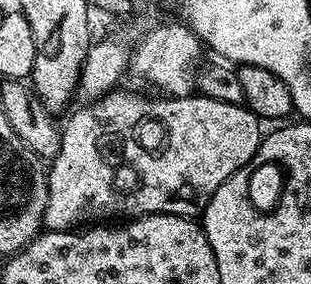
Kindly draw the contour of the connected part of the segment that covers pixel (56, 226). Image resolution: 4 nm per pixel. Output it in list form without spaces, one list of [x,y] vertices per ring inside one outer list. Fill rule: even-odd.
[[[114,90],[106,92],[99,100],[86,103],[79,112],[75,113],[69,121],[64,122],[61,128],[61,146],[56,156],[52,157],[47,168],[49,178],[49,197],[45,211],[44,227],[51,232],[68,232],[78,226],[88,225],[90,222],[101,222],[104,216],[121,216],[117,218],[136,218],[150,216],[151,214],[175,214],[197,218],[204,213],[207,202],[211,202],[211,194],[231,178],[240,168],[246,167],[257,153],[257,147],[263,139],[262,121],[254,112],[249,111],[245,104],[232,104],[219,102],[215,98],[207,98],[200,94],[192,96],[175,96],[161,98],[165,100],[148,100],[145,96],[136,96],[133,92]]]

